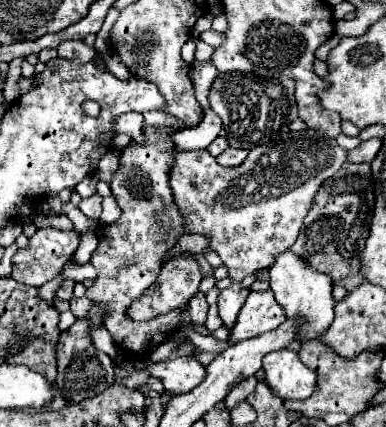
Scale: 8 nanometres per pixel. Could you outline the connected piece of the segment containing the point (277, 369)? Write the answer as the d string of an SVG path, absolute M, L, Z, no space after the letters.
M280 349L268 353L262 361L266 373L266 383L272 387L274 395L280 399L306 399L316 389L316 373L308 369L298 353L290 349Z

